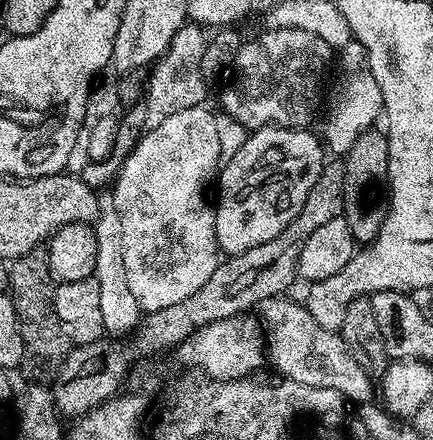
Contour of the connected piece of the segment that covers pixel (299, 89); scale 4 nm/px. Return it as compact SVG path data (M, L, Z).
M271 28L264 30L261 36L256 36L253 40L245 39L241 43L238 50L238 58L236 59L234 67L231 69L230 77L232 81L224 88L224 93L221 94L220 100L224 103L224 109L222 109L223 115L229 116L234 122L238 122L243 128L249 130L255 130L258 128L302 128L307 129L308 124L312 119L317 116L322 108L322 96L320 100L320 91L324 88L324 75L328 72L328 63L334 60L334 49L326 43L322 38L318 38L318 34L310 34L310 30L298 30L297 28Z

